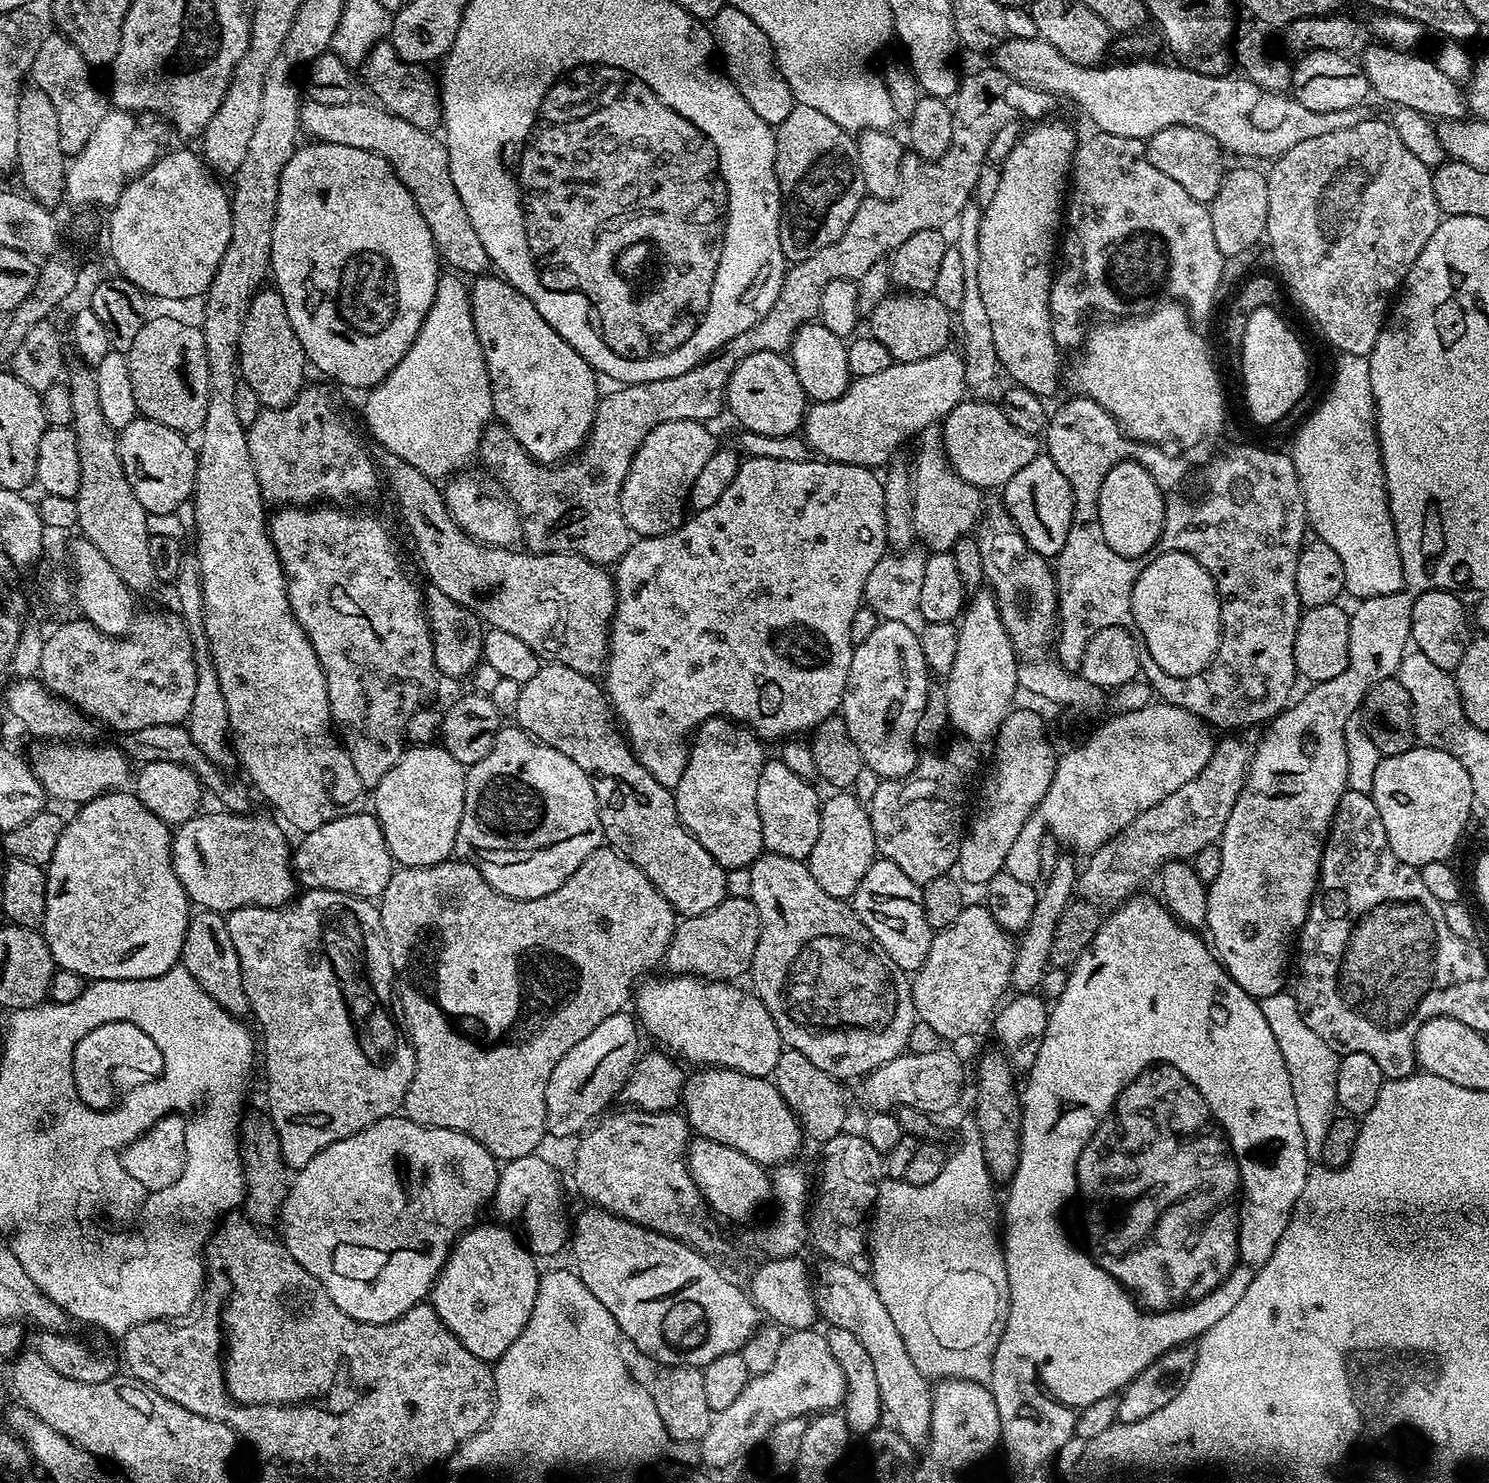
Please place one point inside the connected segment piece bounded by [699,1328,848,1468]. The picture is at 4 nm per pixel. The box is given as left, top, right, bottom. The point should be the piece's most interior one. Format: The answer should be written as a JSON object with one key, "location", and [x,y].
{"location":[804,1380]}

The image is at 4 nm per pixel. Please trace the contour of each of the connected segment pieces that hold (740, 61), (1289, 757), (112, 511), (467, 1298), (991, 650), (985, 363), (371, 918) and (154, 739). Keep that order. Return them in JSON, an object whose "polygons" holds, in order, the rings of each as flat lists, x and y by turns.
{"polygons":[[[726,6,718,10,716,17,711,20,710,31,715,51,718,56,720,52,721,58,724,59,722,65,724,75,731,80,738,94,746,98,750,110,754,110,754,114,758,114,758,118,762,118,762,122,767,124,775,126,786,122,786,114,790,114,790,110,797,102,792,97,786,78,776,67,770,38,762,34,758,22,746,18,742,10]],[[1400,592,1386,594,1385,596,1372,596,1369,600,1360,600,1356,609,1351,609,1348,621,1350,622,1350,642,1348,643,1348,668,1338,674,1338,678,1321,680,1313,683,1312,688,1300,701,1289,703,1284,711,1277,714,1267,725,1268,733,1255,745,1251,760,1248,764,1248,773,1245,778,1241,793,1238,794,1237,801,1234,802,1233,809,1230,810,1229,817,1226,818,1223,835,1218,843,1222,854,1222,866,1218,870,1218,878,1214,878,1212,883,1207,885,1208,889,1208,919,1206,921,1206,932,1212,935,1210,939,1211,947,1214,949,1219,961,1224,966,1224,971,1246,994,1263,998,1268,995,1276,995,1285,991,1284,975,1290,972,1290,956,1288,951,1293,951,1294,937,1299,929,1304,927,1304,919,1308,917,1308,908,1312,904,1312,897,1318,891,1320,883,1320,860,1324,857,1324,846,1328,838,1328,833,1332,831,1332,820,1336,816,1336,807,1343,798,1348,788,1348,763,1346,762,1346,718,1350,718,1352,712,1357,711,1364,702,1364,698,1375,681,1390,679,1395,677,1401,658,1404,653,1409,651,1410,637,1412,635,1412,606,1411,603,1403,604]],[[79,358,69,359,66,364,66,383,74,409,70,426,78,438,78,464,82,466,78,494,74,497,78,506,79,535,98,546,106,562,114,566,118,578,131,592,148,592,158,584,154,562,150,558,149,515,134,495,130,478,126,478,117,429,112,428,102,415,95,367]],[[480,1222,461,1234,459,1240,452,1245,452,1253,448,1255,448,1261,444,1263,444,1269,438,1274,438,1278,433,1280,430,1293,432,1309,438,1314,440,1321,456,1335,458,1342,462,1342,462,1346,466,1346,466,1350,470,1350,470,1354,474,1354,479,1360,485,1362,495,1362,499,1360,502,1354,506,1354,506,1350,510,1350,510,1342,514,1342,514,1338,518,1338,518,1334,526,1326,526,1322,534,1310,534,1298,538,1296,538,1286,542,1275,541,1269,536,1269,537,1257,525,1247,521,1237,511,1227,505,1226,500,1222,495,1223,483,1224,483,1222]],[[981,588,969,597,958,630,957,657,954,658,950,674,944,680,948,720,952,730,964,735,961,737,979,744,978,742,995,737,1012,710,1012,700,1019,689,1020,664,1016,660,1016,647,1002,624,992,590]],[[969,202,960,212,956,220,958,238,954,246,959,250,962,259,962,270,965,271,965,293,962,306,958,309,958,328,965,335,962,344,964,358,964,382,968,387,969,395,975,400,989,401,998,386,1000,375,1000,362,994,346,994,336,991,333,990,318,987,317,986,306,983,305,982,292,978,283,978,269,981,255,978,249,978,226,981,225,981,207]],[[314,888,303,894,304,897,301,895,295,902,289,902,283,908,246,906,236,908,226,916,230,942,234,942,234,950,238,950,238,962,242,966,242,986,246,990,248,1006,251,1015,253,1017,256,1015,256,1020,264,1031,264,1072,268,1075,266,1114,272,1119,272,1125,278,1134,284,1163,292,1170,306,1166,306,1162,310,1162,314,1154,326,1150,326,1146,342,1138,350,1138,350,1134,358,1134,366,1130,366,1126,382,1118,397,1115,401,1111,406,1098,406,1090,414,1078,416,1069,416,1055,412,1049,412,1041,409,1040,407,1031,402,1027,402,1020,398,1015,398,1004,394,999,390,950,382,930,379,907,371,899,347,896,325,888]],[[171,724,170,726,146,726,142,730,134,730,133,732,123,733,118,740,119,747,123,748,125,756,137,765,143,766,150,762,178,762,184,764,189,770,200,779,201,785,205,789,208,788,214,795,220,796,220,800,225,809,237,814,244,814,249,811,248,808,248,792,240,784,231,784,227,780,225,773,216,765,211,764,206,758,206,754,202,754,202,750,198,748,190,738,187,727,179,724]]]}

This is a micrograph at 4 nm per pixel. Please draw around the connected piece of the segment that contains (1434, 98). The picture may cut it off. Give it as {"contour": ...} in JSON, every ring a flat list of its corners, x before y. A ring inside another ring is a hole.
{"contour":[[1383,42,1368,44,1358,55,1360,69,1366,74,1368,87,1377,92,1392,106,1416,110,1428,118,1437,121,1458,120,1465,115,1466,98,1457,81,1446,78,1442,70,1438,70,1435,59,1415,56,1412,50,1390,48],[1460,88,1460,90,1459,90],[1436,116,1436,117,1434,117]]}

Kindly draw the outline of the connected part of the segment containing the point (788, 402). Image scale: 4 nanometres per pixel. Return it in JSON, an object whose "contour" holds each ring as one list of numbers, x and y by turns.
{"contour":[[778,352,750,354,734,370,728,383,727,411,732,411,741,429,750,432,791,436,803,425,809,407,810,401,804,395,802,382,798,382,791,359]]}

